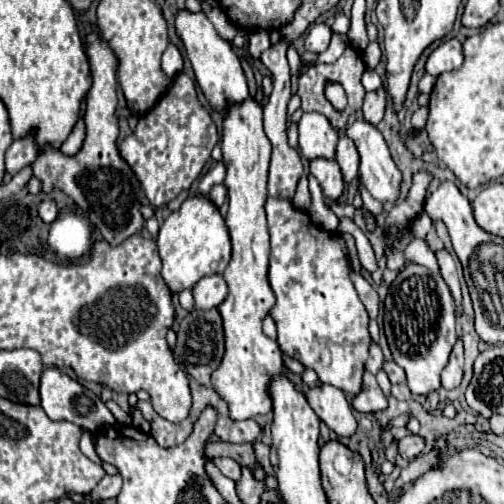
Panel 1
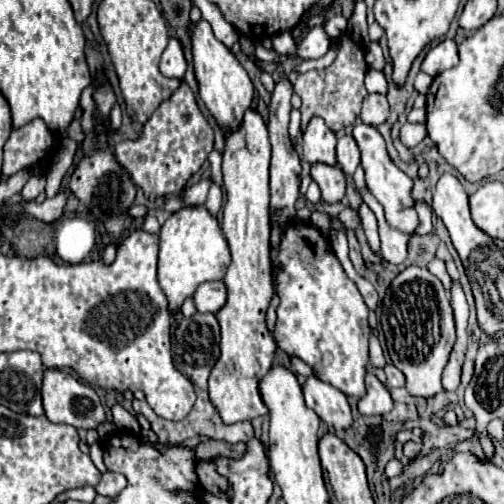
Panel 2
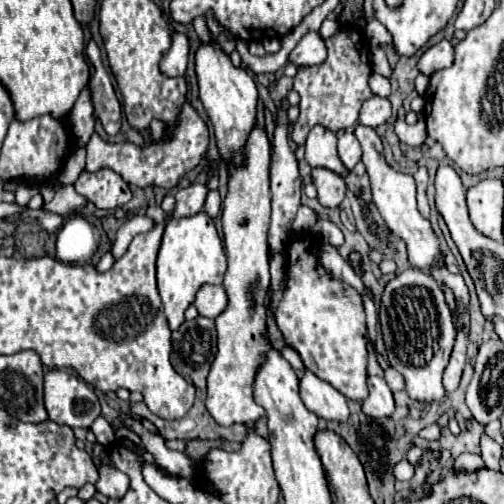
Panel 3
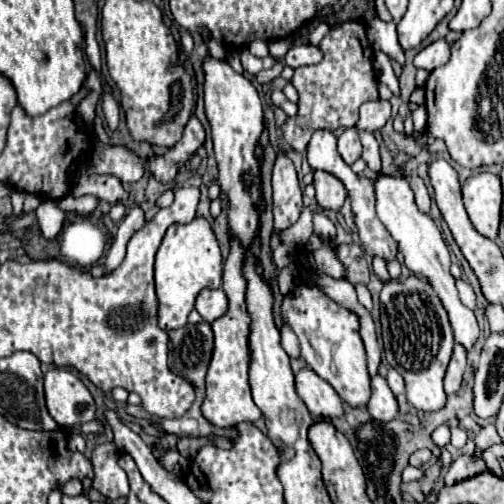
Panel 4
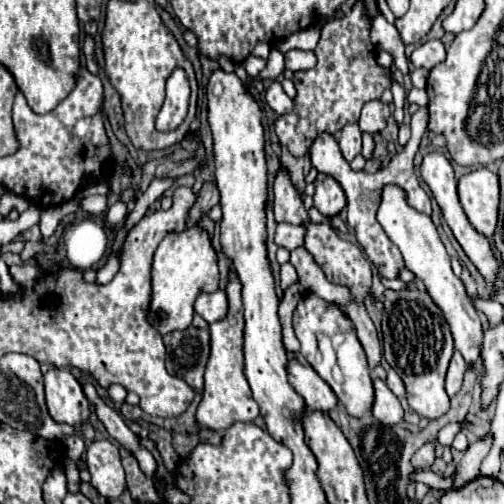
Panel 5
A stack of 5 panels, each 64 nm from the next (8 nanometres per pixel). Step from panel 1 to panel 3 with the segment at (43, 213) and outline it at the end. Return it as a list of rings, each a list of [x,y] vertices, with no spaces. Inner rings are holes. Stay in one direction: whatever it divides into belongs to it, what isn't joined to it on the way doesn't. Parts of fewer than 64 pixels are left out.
[[[60,186],[60,190],[54,196],[54,200],[52,202],[46,202],[42,206],[42,210],[54,212],[54,214],[60,214],[60,216],[66,216],[72,210],[82,208],[84,204],[86,204],[86,200],[80,194],[76,194],[76,190],[72,186]]]

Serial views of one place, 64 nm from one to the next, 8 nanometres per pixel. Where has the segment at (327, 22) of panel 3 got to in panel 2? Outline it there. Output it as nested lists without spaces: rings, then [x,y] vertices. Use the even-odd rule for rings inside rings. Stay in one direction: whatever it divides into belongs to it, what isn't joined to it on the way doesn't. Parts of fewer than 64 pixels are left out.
[[[342,14],[332,16],[330,20],[328,20],[328,24],[326,24],[328,36],[330,36],[330,38],[340,37],[346,31],[347,23],[348,20],[343,17]]]

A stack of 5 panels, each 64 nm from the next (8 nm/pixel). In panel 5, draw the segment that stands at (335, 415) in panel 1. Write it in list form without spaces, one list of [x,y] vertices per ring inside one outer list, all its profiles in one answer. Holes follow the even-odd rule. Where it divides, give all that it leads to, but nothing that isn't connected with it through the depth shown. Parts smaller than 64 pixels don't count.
[[[296,360],[288,362],[288,380],[292,388],[304,398],[308,410],[330,412],[336,408],[338,398],[334,390],[314,372],[312,366],[302,366]]]

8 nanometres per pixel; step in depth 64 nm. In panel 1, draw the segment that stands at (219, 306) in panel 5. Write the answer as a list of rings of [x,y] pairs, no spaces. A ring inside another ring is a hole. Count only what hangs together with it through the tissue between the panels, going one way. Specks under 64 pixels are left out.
[[[212,274],[212,276],[200,278],[192,288],[192,294],[196,300],[196,308],[208,310],[218,306],[224,300],[224,296],[228,294],[228,286],[222,274]]]

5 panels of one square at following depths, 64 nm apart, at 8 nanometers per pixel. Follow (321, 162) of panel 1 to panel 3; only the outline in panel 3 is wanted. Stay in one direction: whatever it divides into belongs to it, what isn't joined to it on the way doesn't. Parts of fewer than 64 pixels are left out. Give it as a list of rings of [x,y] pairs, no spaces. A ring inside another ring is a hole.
[[[314,168],[312,180],[318,190],[318,202],[328,208],[336,208],[342,204],[346,196],[346,182],[340,174],[328,170],[328,168]]]

